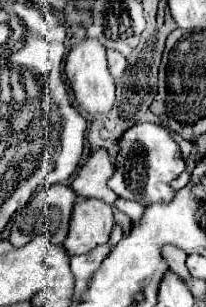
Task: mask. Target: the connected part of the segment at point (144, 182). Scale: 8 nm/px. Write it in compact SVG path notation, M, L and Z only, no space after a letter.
M135 124L119 140L115 174L109 186L119 198L135 200L145 206L155 202L169 202L173 198L173 188L169 186L169 182L183 170L185 162L181 158L181 150L165 128L157 124Z

